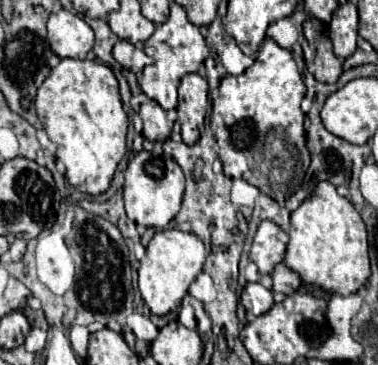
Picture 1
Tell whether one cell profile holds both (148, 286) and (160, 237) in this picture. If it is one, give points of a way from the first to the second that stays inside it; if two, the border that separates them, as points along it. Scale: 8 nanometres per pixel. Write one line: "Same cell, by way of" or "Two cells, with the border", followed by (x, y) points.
Same cell, by way of (143, 280)

